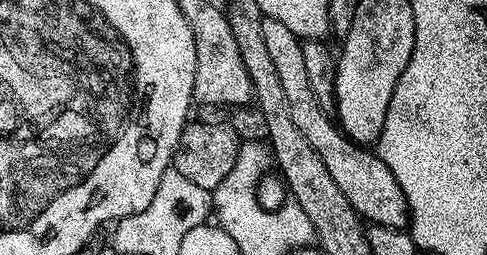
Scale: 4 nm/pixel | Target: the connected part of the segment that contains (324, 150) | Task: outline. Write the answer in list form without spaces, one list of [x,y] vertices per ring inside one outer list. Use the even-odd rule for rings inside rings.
[[[269,20],[264,21],[264,38],[270,51],[270,59],[278,70],[282,91],[286,91],[290,115],[294,115],[294,123],[298,123],[298,131],[302,131],[306,143],[310,143],[310,147],[318,151],[318,159],[326,163],[326,171],[330,171],[330,179],[334,179],[338,191],[346,195],[350,207],[354,207],[354,211],[365,222],[391,229],[404,229],[409,224],[410,214],[406,195],[402,195],[402,187],[398,187],[394,171],[390,171],[390,167],[382,163],[379,152],[348,140],[330,116],[329,110],[324,109],[318,99],[314,99],[314,90],[311,89],[310,79],[306,75],[306,62],[302,59],[301,38],[296,37],[294,31],[290,31],[290,27],[283,23]]]

